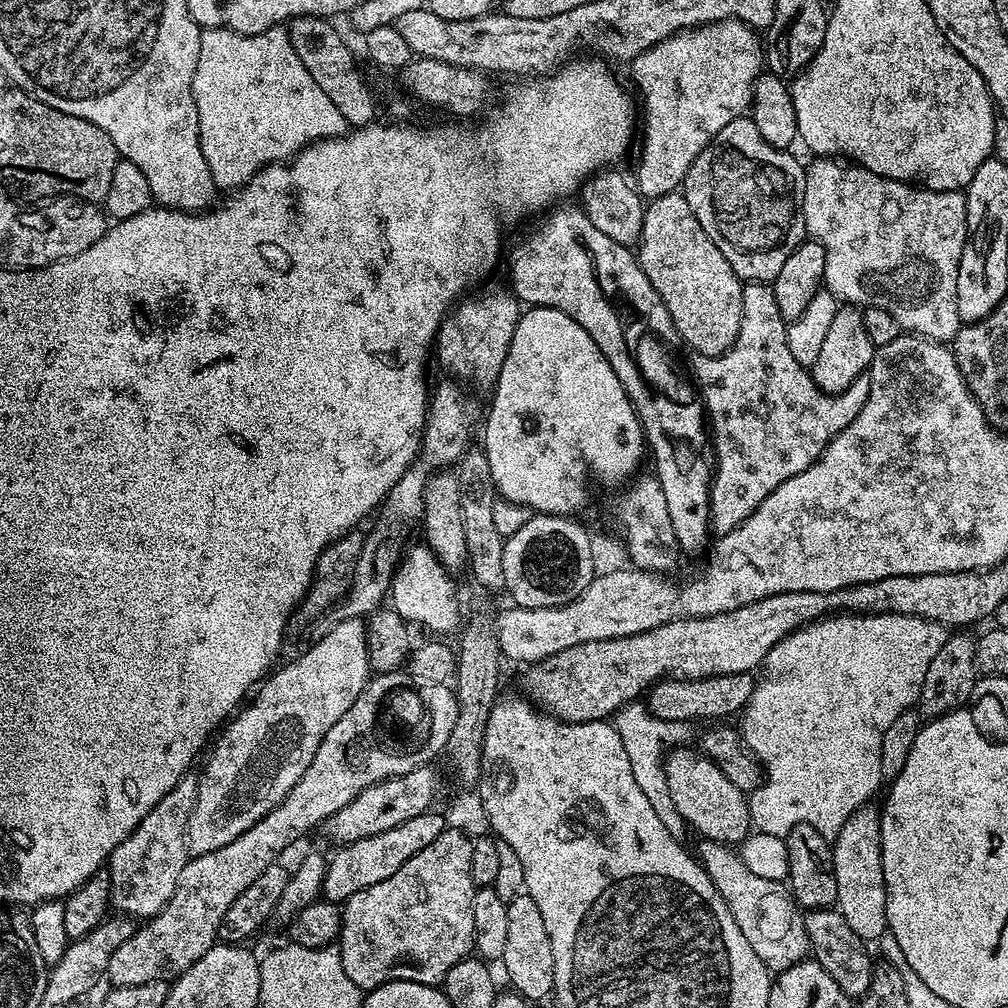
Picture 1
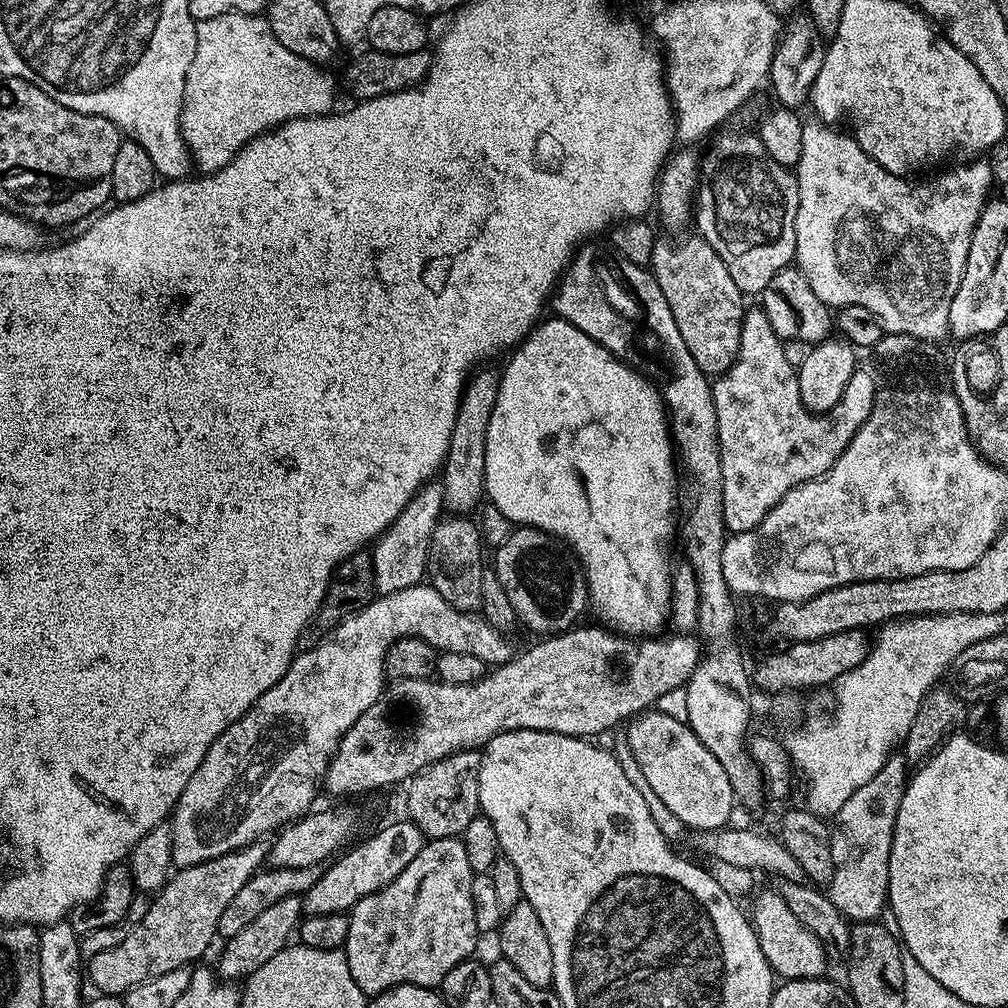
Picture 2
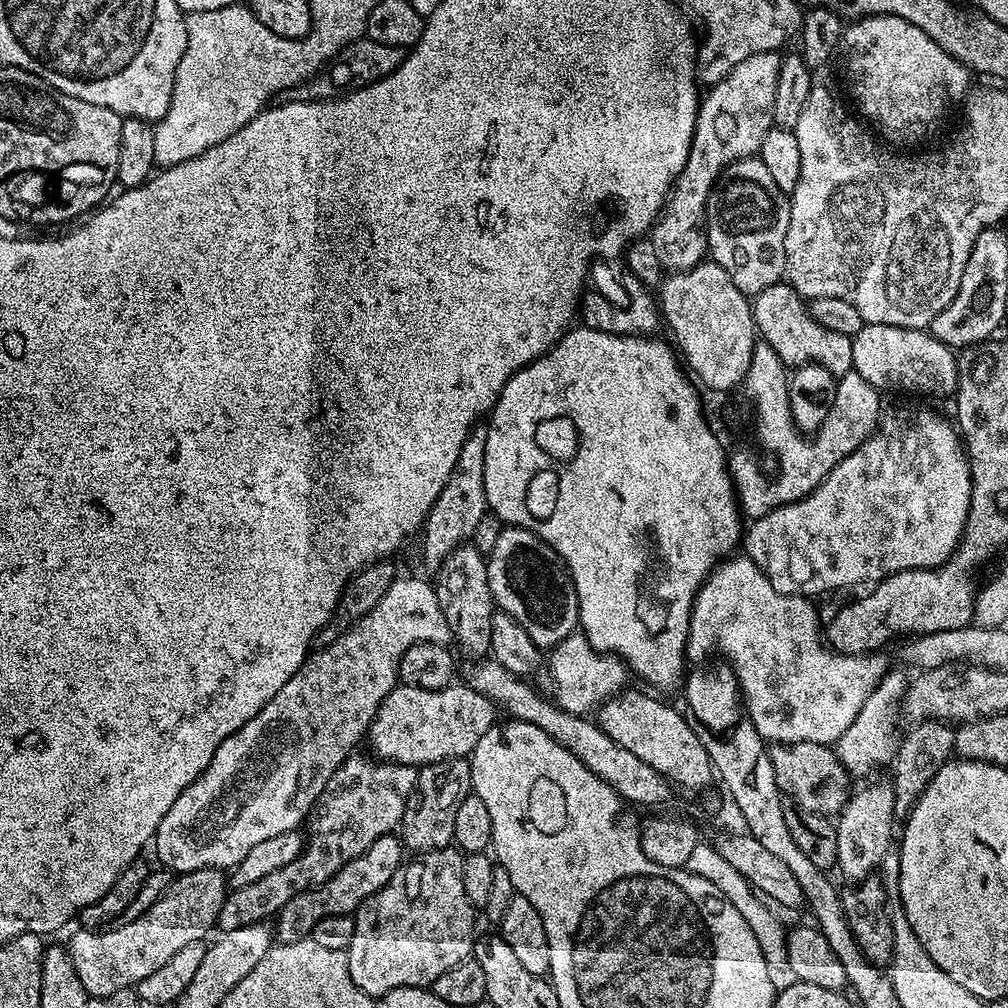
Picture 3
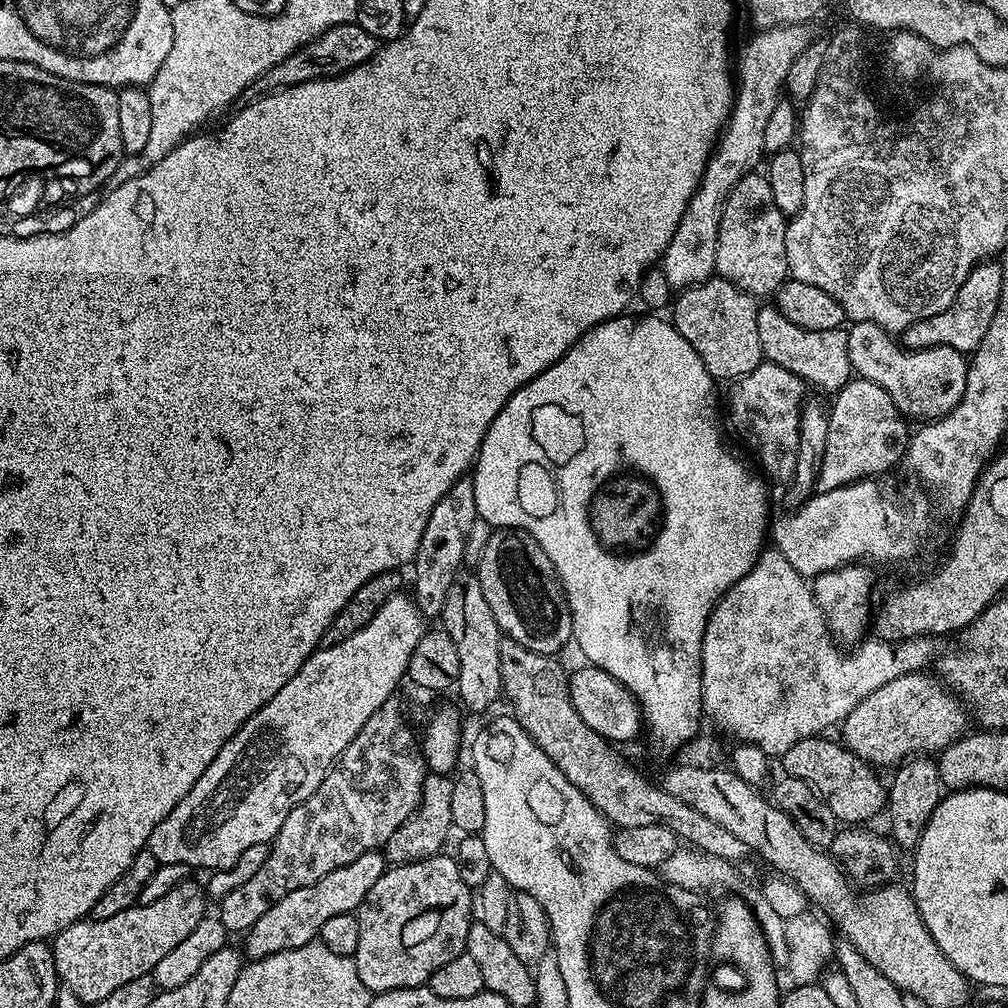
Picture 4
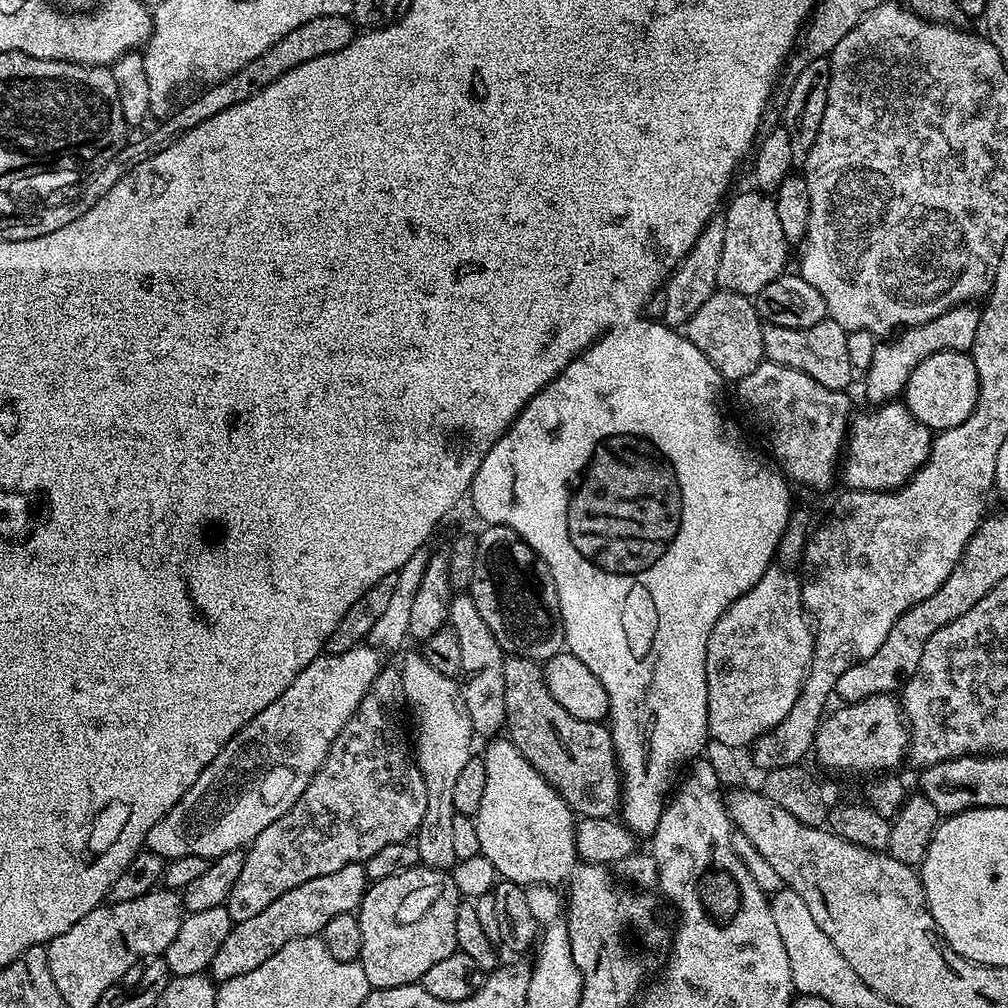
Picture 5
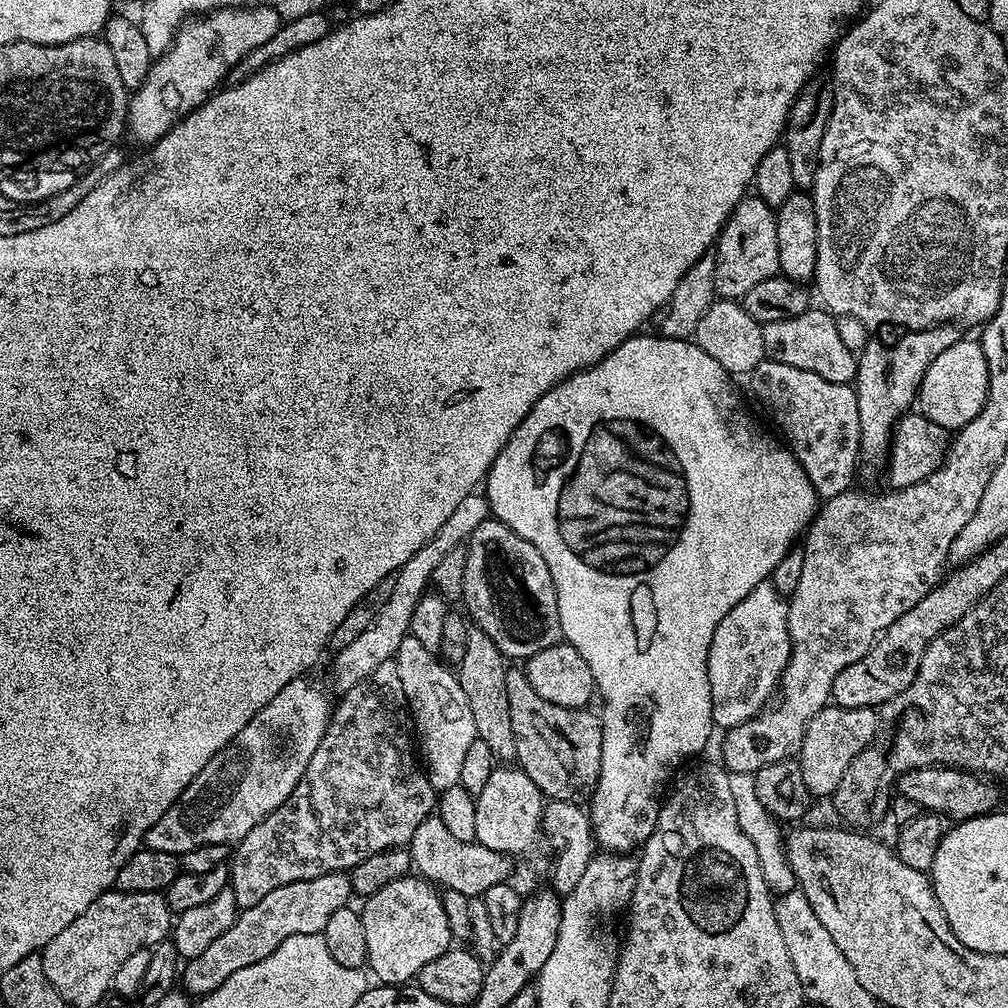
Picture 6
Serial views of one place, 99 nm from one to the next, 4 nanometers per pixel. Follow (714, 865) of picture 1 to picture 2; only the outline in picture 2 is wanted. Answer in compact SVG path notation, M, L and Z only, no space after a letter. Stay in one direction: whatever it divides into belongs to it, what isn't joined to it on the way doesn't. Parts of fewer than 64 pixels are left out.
M779 891L760 892L753 898L752 904L750 919L752 928L756 931L758 946L762 946L762 954L766 954L766 962L772 967L773 973L777 977L784 980L815 980L827 973L824 971L830 967L830 961L828 955L824 953L824 944L818 942L818 938L814 938L814 934L810 934L810 930L806 930L806 926L802 926L802 922L798 922L794 910L790 910L790 906L786 906L786 902L780 897Z

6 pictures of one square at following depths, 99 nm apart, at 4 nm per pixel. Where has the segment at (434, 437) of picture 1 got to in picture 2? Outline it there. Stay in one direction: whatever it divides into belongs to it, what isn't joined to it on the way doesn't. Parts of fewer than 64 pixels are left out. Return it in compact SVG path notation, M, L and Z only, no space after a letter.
M429 482L420 488L414 498L394 518L390 527L377 536L370 548L372 561L372 582L377 593L397 592L421 583L428 570L430 538L434 526L442 519L444 506L444 485L440 482Z

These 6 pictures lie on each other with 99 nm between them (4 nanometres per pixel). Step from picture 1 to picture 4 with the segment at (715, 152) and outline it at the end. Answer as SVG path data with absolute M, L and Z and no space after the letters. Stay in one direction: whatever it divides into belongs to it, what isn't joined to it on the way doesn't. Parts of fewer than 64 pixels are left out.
M755 171L744 176L730 190L718 229L715 271L719 279L729 280L753 298L771 297L790 276L786 262L787 229L786 217L778 210L778 202L774 202L767 175Z

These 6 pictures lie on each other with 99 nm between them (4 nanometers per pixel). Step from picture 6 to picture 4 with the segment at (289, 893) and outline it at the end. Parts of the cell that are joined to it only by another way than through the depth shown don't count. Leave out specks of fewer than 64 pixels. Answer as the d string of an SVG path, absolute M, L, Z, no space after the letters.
M383 851L367 852L362 854L362 858L354 858L354 862L338 870L330 870L326 878L318 878L318 882L302 886L302 890L286 894L286 898L270 906L270 910L266 910L266 914L262 914L262 918L258 918L258 922L254 922L254 926L250 926L248 931L243 933L243 955L249 961L261 960L279 952L313 943L319 937L322 925L329 918L334 918L334 914L355 913L366 898L366 894L370 894L370 886L374 886L374 882L382 878L385 870Z

